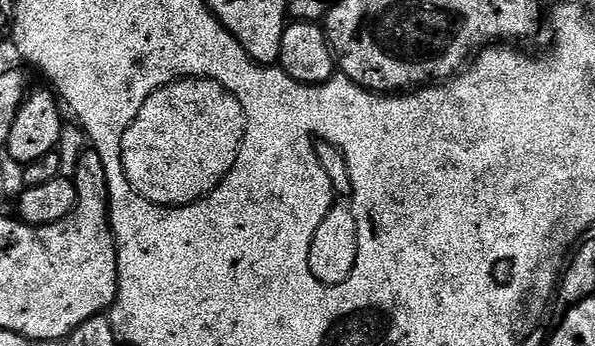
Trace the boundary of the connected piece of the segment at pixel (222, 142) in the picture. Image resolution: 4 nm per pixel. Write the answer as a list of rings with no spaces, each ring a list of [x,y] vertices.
[[[198,82],[190,89],[179,84],[161,88],[151,102],[141,104],[141,116],[124,126],[120,134],[119,158],[124,184],[131,186],[131,193],[140,201],[159,210],[174,213],[183,207],[197,204],[203,198],[215,195],[217,184],[229,176],[229,164],[241,146],[243,136],[243,106],[239,94],[223,92],[215,84]]]

